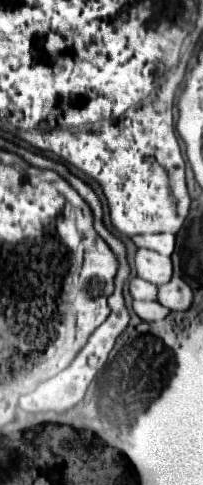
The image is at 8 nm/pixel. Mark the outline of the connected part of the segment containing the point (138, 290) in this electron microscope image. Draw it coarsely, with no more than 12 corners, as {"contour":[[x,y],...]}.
{"contour":[[141,277],[129,281],[133,299],[155,301],[157,287]]}

